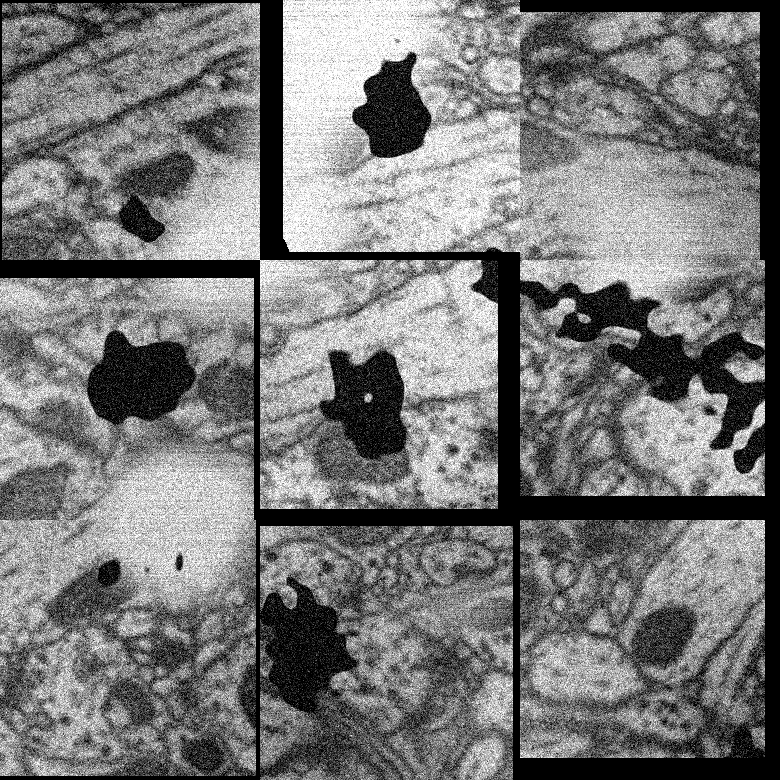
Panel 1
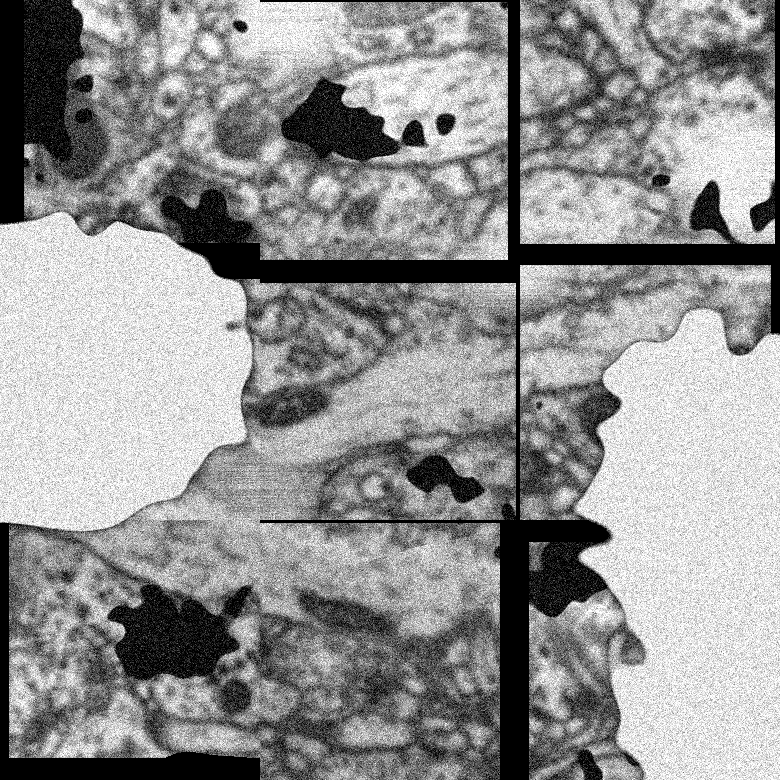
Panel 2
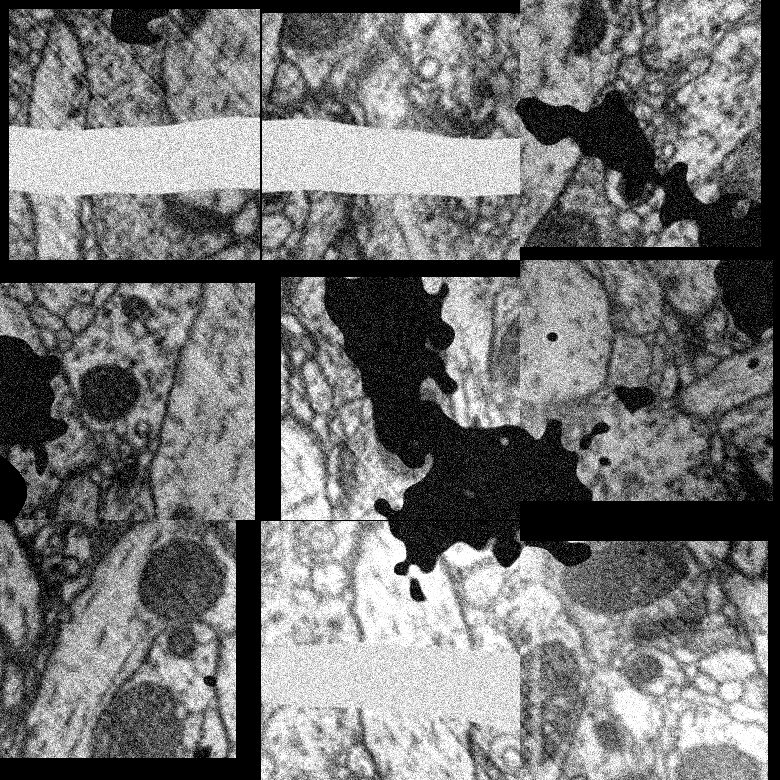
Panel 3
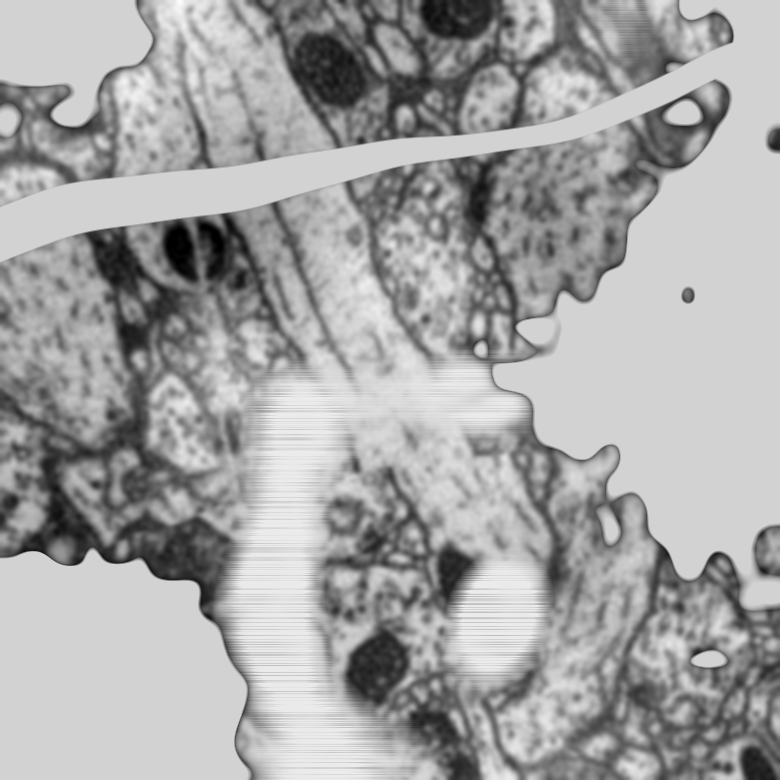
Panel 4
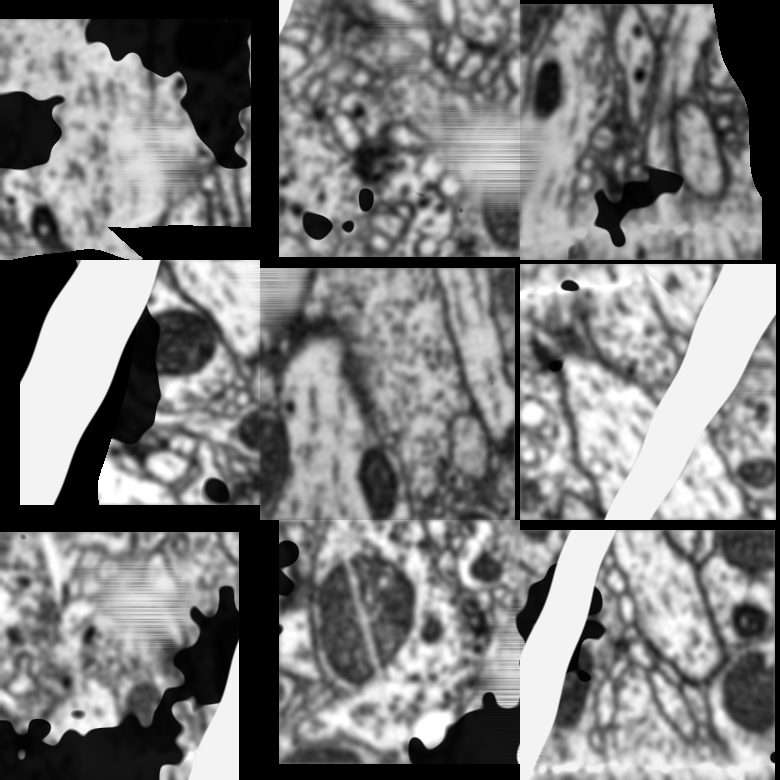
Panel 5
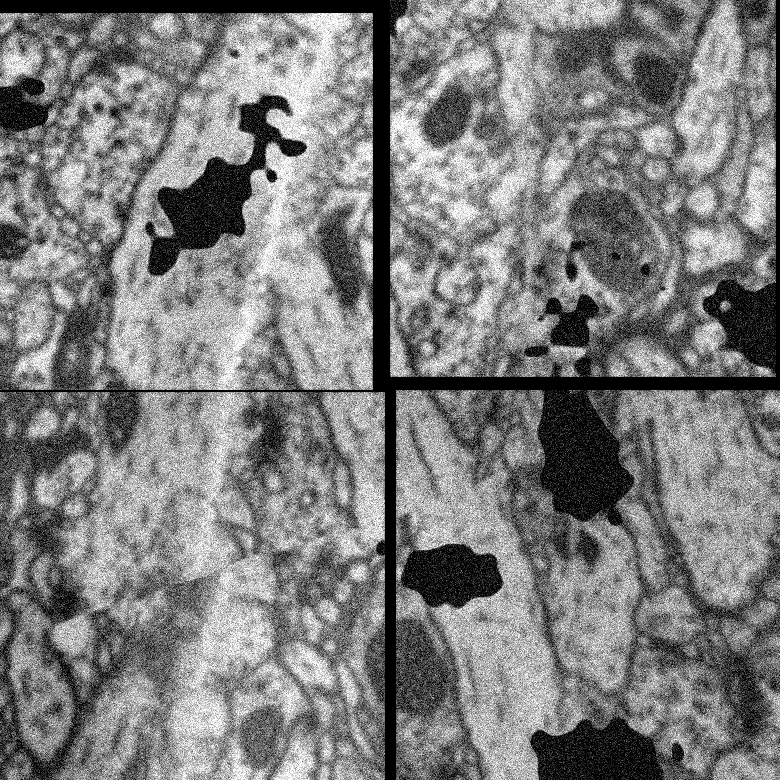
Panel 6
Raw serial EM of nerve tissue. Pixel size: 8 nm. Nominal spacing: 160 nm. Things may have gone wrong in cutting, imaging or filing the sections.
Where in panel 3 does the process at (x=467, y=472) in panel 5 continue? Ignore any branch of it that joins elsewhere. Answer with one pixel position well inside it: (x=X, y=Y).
(x=74, y=516)

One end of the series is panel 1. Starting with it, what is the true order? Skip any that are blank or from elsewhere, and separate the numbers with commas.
1, 4, 6, 2, 3, 5

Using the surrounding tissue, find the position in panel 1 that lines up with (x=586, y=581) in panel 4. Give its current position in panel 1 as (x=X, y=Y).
(x=309, y=761)

